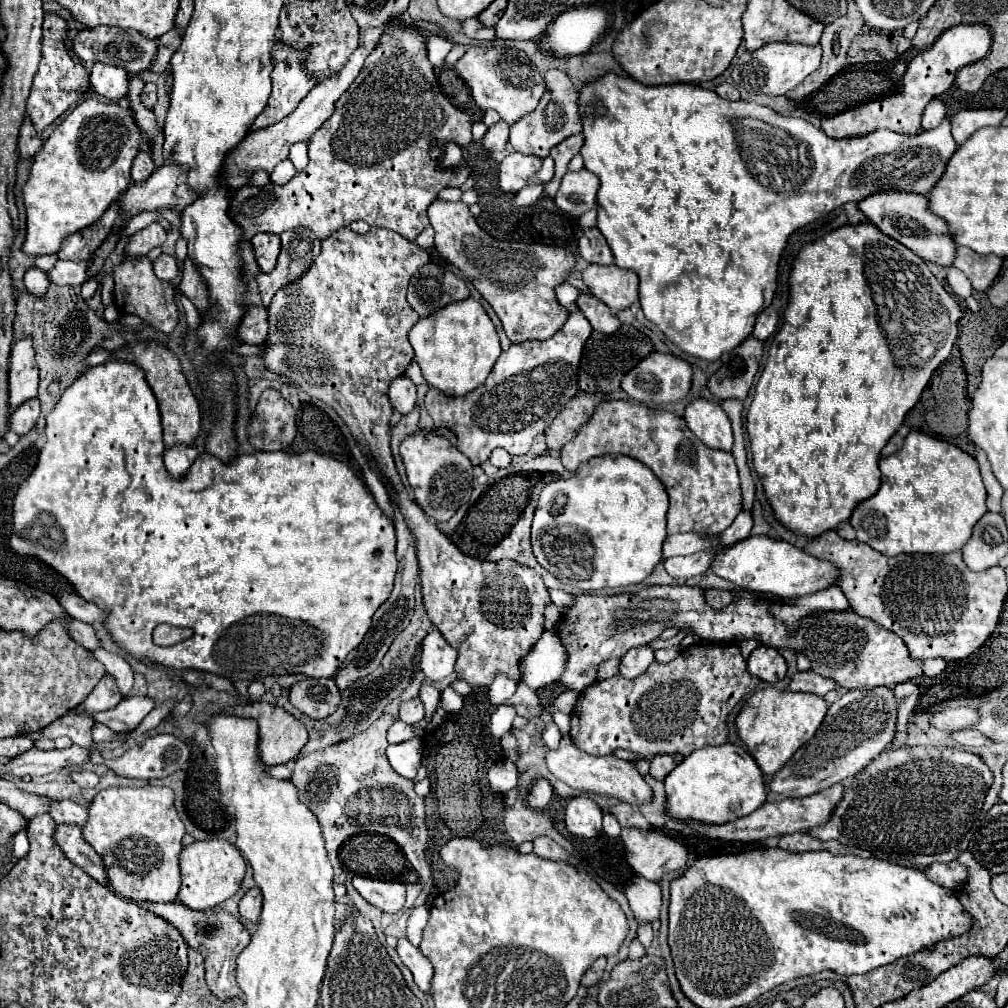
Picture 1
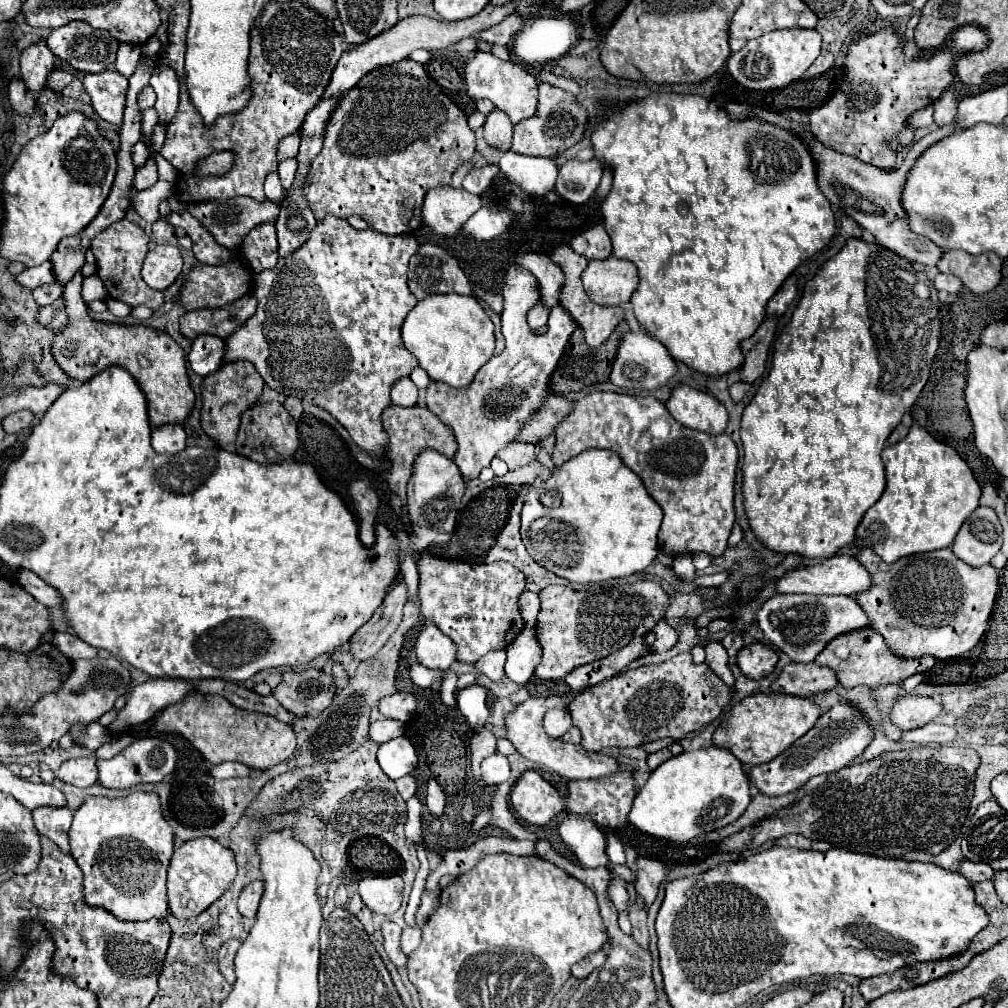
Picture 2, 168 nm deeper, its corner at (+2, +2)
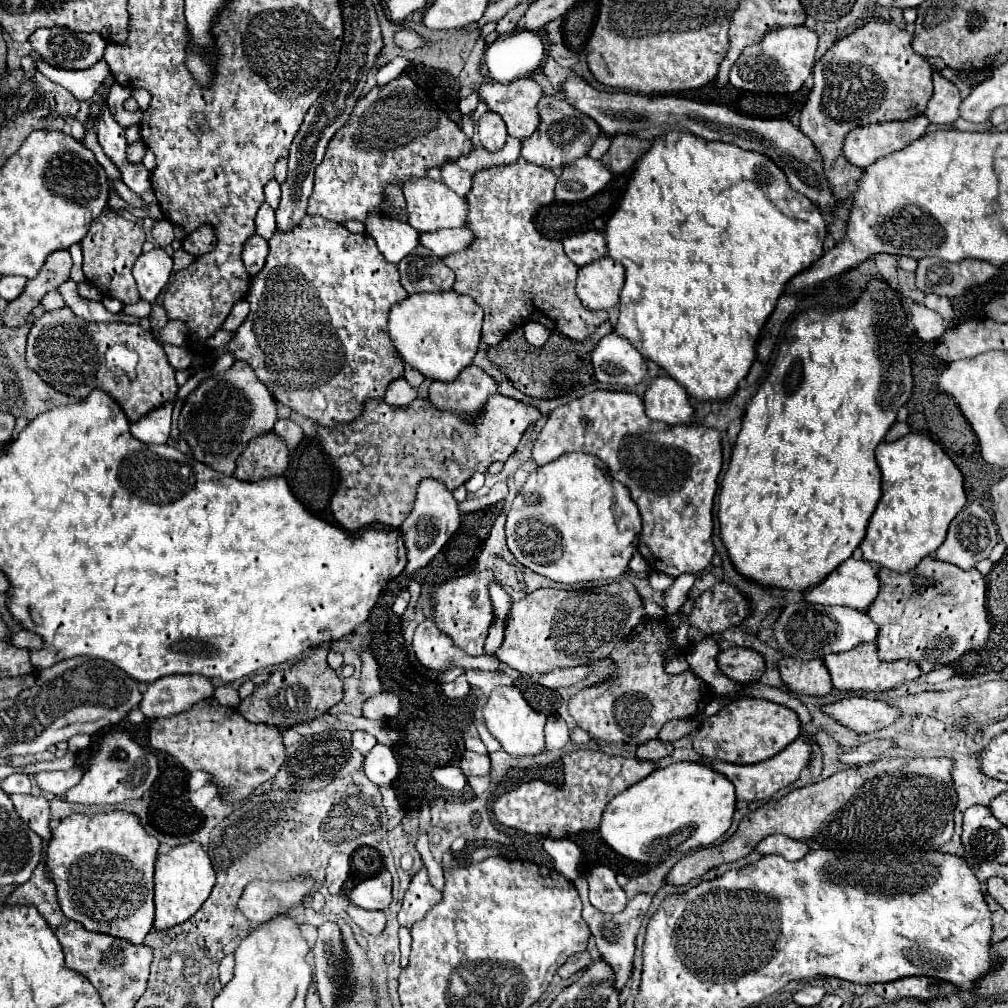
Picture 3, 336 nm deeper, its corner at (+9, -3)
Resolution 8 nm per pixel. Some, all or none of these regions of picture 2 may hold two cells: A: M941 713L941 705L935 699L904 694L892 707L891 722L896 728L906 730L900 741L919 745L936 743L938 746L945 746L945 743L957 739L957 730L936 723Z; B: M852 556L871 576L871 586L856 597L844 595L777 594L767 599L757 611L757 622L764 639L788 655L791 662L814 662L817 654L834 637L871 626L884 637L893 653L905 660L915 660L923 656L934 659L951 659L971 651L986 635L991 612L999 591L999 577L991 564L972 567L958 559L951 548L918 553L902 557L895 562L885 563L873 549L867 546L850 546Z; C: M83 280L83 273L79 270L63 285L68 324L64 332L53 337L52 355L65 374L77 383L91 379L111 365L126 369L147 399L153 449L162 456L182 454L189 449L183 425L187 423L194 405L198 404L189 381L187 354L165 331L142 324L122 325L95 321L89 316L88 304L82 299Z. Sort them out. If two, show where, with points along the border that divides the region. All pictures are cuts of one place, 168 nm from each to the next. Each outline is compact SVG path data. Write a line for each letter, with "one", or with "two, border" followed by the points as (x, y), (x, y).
A: two, border (935, 722), (932, 721), (916, 729), (906, 730)
B: two, border (855, 597), (857, 604), (866, 614), (870, 625)
C: two, border (182, 426), (170, 423), (162, 427), (152, 428)

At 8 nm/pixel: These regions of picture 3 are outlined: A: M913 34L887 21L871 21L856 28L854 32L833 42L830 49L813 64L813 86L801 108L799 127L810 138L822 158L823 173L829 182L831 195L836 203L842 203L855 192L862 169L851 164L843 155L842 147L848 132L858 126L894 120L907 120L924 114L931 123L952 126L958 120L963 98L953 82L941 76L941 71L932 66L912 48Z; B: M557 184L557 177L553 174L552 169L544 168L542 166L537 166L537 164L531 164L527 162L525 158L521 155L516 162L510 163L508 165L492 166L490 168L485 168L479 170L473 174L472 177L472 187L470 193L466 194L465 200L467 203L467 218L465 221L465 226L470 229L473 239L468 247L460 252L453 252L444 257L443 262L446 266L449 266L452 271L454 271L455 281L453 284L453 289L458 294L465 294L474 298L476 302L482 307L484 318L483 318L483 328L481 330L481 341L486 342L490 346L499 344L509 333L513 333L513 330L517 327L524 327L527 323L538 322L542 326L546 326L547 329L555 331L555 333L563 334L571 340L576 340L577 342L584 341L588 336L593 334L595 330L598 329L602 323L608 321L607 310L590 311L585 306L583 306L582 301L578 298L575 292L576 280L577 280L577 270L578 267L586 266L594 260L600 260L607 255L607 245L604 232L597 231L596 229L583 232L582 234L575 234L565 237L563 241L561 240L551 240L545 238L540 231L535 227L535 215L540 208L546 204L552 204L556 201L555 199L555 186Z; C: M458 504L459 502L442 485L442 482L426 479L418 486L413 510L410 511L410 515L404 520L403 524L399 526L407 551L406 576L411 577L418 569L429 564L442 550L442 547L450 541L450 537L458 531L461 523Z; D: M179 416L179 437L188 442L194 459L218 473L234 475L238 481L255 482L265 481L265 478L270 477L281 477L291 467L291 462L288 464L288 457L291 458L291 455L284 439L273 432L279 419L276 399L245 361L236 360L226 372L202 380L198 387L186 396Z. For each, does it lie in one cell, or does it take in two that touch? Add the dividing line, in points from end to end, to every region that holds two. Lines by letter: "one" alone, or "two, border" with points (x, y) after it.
A: two, border (931, 66), (932, 95), (927, 102), (924, 113)
B: two, border (563, 241), (564, 252), (578, 266)
C: one
D: two, border (272, 431), (262, 433), (248, 443), (237, 457), (233, 474)

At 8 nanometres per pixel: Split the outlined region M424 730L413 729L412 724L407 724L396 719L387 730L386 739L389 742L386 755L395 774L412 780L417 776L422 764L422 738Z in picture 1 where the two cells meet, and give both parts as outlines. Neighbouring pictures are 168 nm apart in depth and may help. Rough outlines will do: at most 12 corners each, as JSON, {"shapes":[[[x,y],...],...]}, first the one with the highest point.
{"shapes":[[[396,719],[387,730],[389,744],[423,738],[424,730]],[[422,738],[389,744],[395,774],[412,780],[422,764]]]}

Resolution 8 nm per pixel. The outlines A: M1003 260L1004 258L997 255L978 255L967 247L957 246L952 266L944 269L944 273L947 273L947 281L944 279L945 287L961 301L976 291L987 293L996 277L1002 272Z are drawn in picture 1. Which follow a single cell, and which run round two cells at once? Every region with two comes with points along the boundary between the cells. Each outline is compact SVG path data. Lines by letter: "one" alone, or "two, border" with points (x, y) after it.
A: two, border (951, 266), (958, 268), (965, 275), (974, 291)

